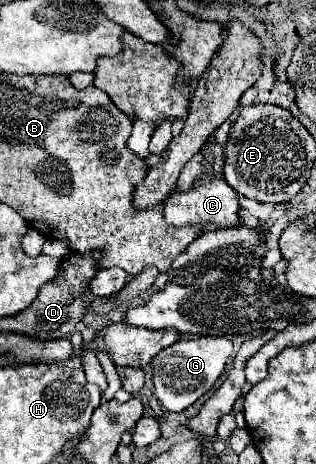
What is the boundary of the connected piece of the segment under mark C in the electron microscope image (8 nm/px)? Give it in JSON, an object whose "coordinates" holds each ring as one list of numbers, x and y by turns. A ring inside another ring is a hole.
{"coordinates":[[212,138,204,144,202,152,202,168,204,174,192,184,192,188,184,192,172,192,164,202,164,220,168,226,186,226,186,224,200,224,202,230,220,230,220,228,236,228,240,226,240,202,238,194,226,184,222,176,222,168,226,164,224,144,214,142],[218,166,218,170,216,170]]}

